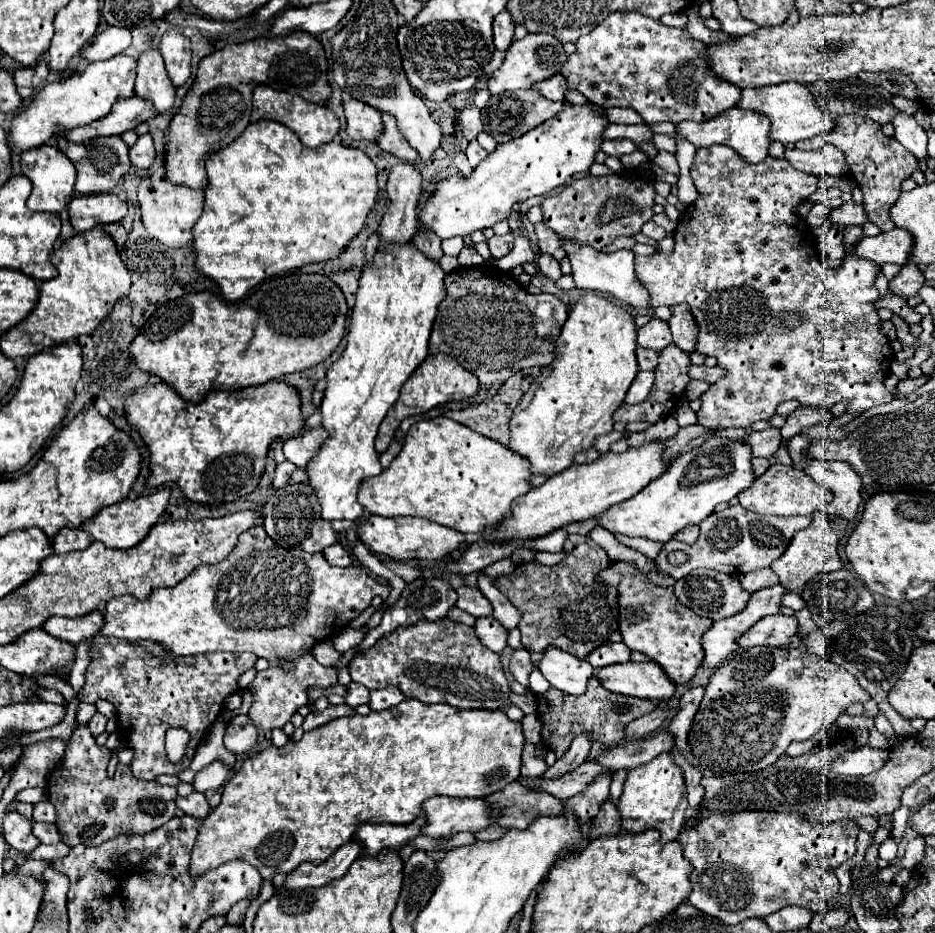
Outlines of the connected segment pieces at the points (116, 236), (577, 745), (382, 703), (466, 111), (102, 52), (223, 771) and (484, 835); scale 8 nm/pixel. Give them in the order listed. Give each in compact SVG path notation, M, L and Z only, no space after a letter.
M115 222L115 224L105 224L105 226L103 226L103 230L111 234L111 238L115 240L115 244L117 244L117 248L119 248L119 250L125 246L127 232L125 232L125 228L123 228L121 224L117 224L117 222Z
M577 736L571 744L571 748L567 750L567 754L557 760L543 776L547 776L547 780L553 780L553 778L559 778L567 772L573 772L575 768L579 768L579 764L583 764L587 760L591 752L591 742L587 740L587 736Z
M387 686L383 690L371 690L371 700L369 706L371 710L379 712L379 710L387 710L391 706L397 706L399 702L403 702L405 696L399 692L399 688L395 686Z
M471 104L471 106L467 106L467 108L463 108L463 110L459 112L459 120L461 120L463 136L465 136L469 142L475 140L477 134L481 132L481 128L483 128L483 124L481 124L481 110L479 110L475 104Z
M109 26L105 32L97 34L81 52L81 56L89 62L107 60L111 56L121 54L131 44L131 30L123 26Z
M215 760L209 766L205 766L201 772L197 772L193 786L197 792L207 792L209 788L219 790L225 784L225 780L231 776L231 772L233 772L233 766L227 766L221 760Z
M491 824L489 828L481 830L475 834L477 840L497 840L499 836L503 836L507 832L507 828L499 828L499 824Z

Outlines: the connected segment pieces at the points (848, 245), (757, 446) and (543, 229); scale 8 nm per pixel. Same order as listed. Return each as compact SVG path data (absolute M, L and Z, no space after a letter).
M847 226L845 228L845 254L853 254L855 252L855 244L859 242L859 238L863 238L863 228L861 226Z
M767 428L763 432L751 432L745 442L751 446L755 458L769 458L777 452L781 444L781 434L777 428Z
M545 222L535 224L535 232L537 232L537 236L539 236L539 244L537 244L537 246L539 246L539 252L541 252L541 254L549 254L549 256L553 256L553 258L557 258L557 260L565 258L563 248L559 248L561 244L559 244L557 236L547 228Z

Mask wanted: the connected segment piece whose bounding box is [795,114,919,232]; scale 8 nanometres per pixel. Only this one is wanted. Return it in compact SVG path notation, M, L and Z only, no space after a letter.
M859 114L835 116L835 118L837 118L835 130L831 130L827 134L819 134L809 140L799 140L799 142L795 142L795 148L817 150L823 144L837 146L845 154L847 164L851 166L851 178L863 190L863 206L865 206L867 218L873 224L877 224L883 232L893 230L895 222L889 216L889 208L899 198L903 180L909 178L919 168L915 156L911 156L911 152L907 152L907 148L903 148L903 144L899 144L899 140L895 140L893 136L887 136L881 130L881 124L875 124L871 118L865 118Z

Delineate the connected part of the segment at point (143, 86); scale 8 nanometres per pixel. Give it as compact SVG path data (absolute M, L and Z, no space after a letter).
M147 50L139 56L135 94L151 100L157 114L167 114L175 102L175 86L171 84L159 50Z

